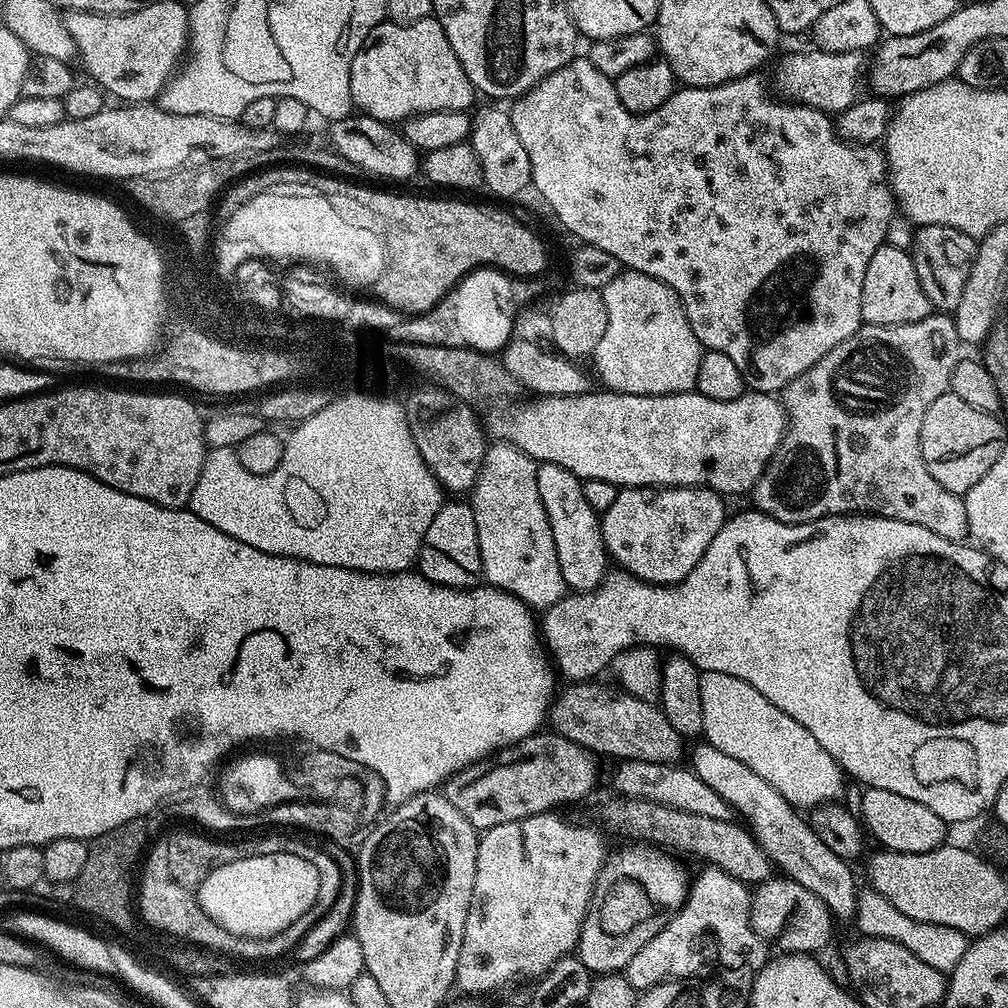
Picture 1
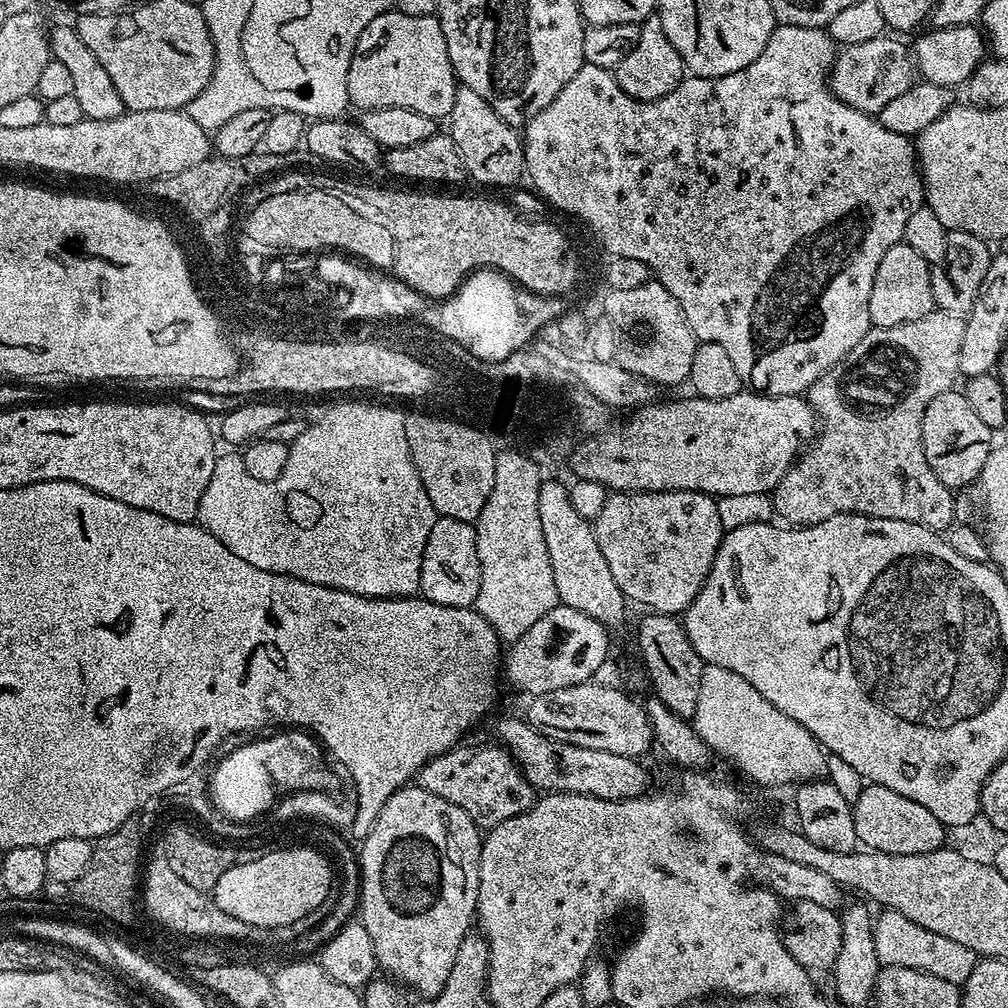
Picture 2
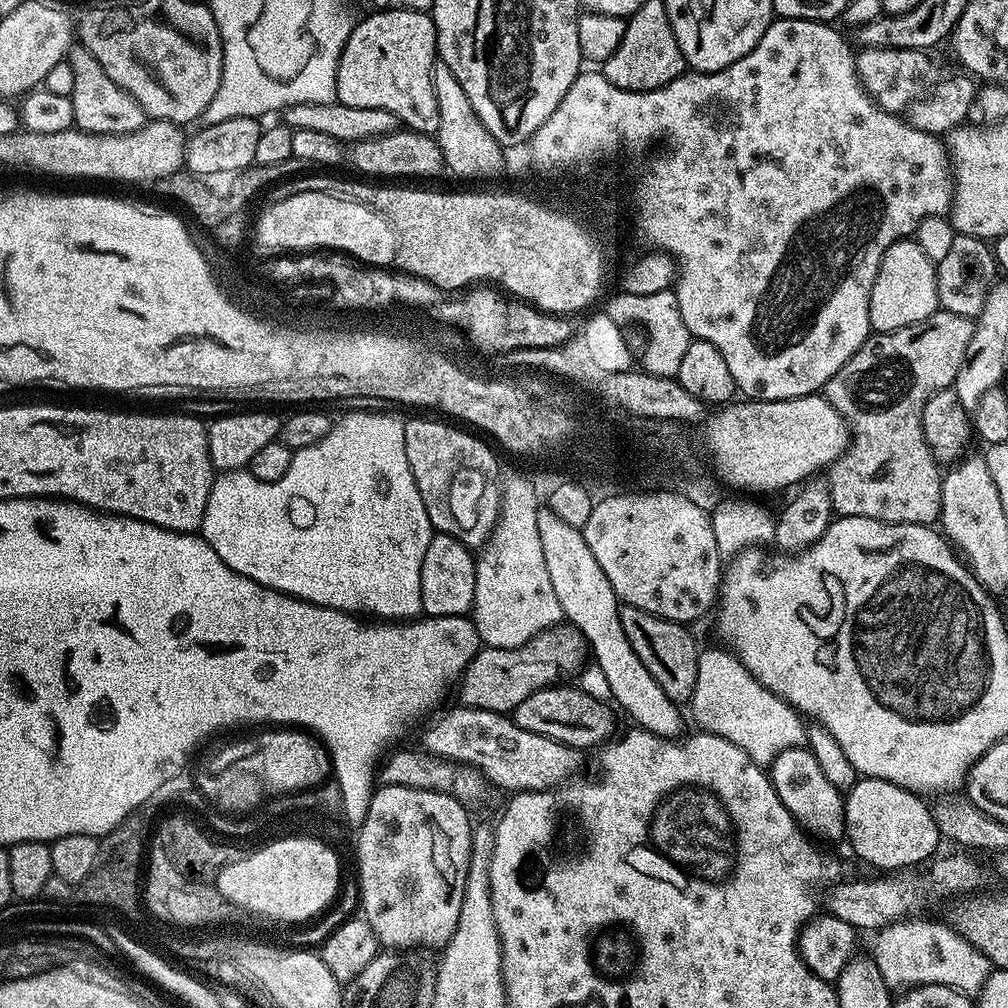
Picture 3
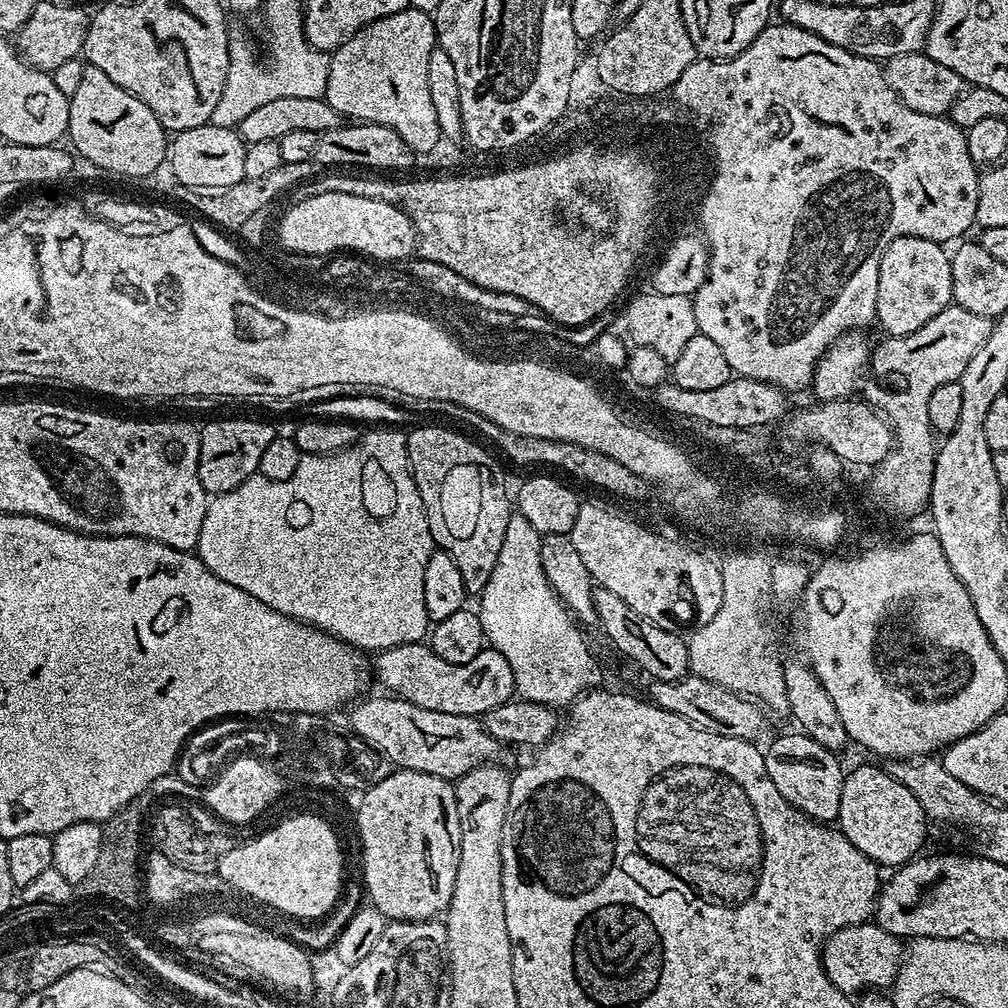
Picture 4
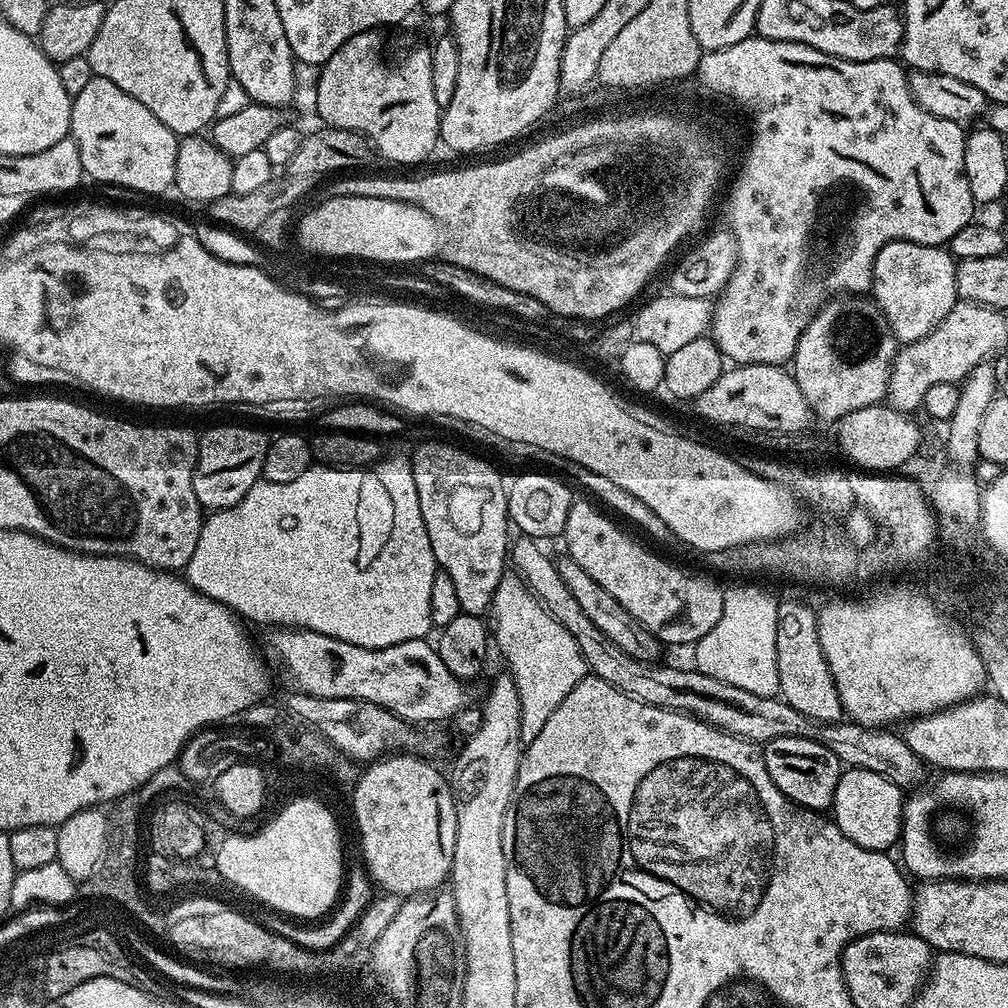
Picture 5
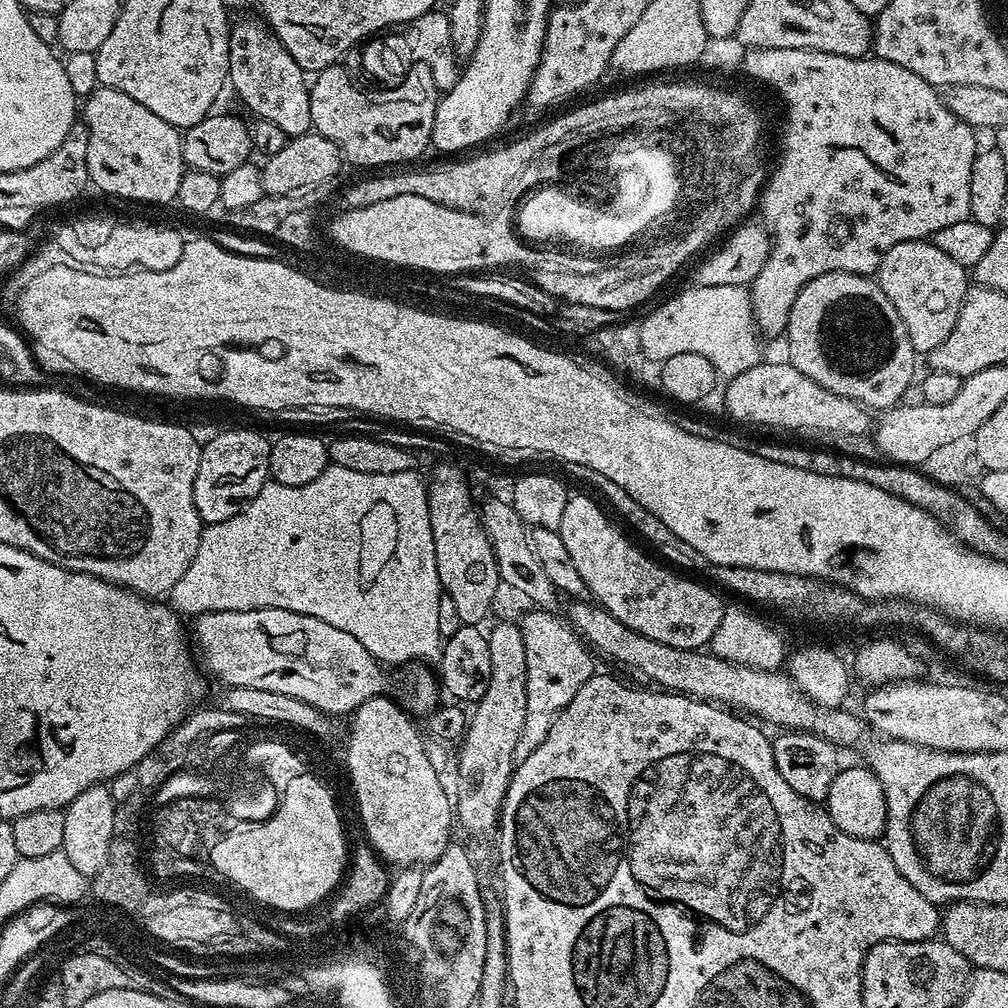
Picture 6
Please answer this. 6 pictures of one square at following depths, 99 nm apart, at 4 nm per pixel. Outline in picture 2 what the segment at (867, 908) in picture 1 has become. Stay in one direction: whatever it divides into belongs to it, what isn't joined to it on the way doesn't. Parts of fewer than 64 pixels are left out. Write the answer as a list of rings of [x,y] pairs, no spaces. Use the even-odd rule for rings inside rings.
[[[891,910],[881,911],[881,916],[875,917],[872,933],[874,934],[874,950],[878,954],[881,965],[910,966],[914,970],[922,970],[926,974],[934,974],[938,978],[946,978],[946,982],[963,985],[964,979],[976,965],[977,954],[954,942],[951,938],[944,938],[941,934],[934,934],[923,926],[910,921],[905,915]]]

